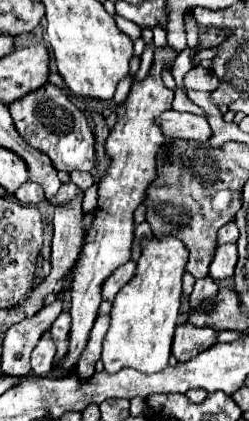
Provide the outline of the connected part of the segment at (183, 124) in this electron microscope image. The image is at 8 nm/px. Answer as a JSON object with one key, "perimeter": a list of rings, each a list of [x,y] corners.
{"perimeter":[[[165,111],[155,119],[165,137],[187,139],[187,141],[207,141],[211,137],[211,127],[205,117],[193,113]]]}

